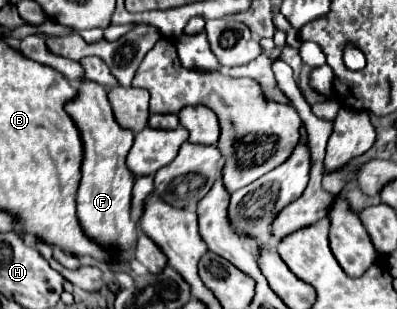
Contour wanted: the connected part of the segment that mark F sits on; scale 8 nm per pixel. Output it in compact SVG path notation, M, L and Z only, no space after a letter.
M83 79L77 87L75 99L67 105L67 113L75 119L83 139L83 167L81 183L77 189L77 219L83 227L83 233L91 241L111 249L109 269L113 273L131 273L131 245L137 241L137 223L131 219L131 189L135 175L129 171L125 159L133 145L133 131L123 129L111 109L107 99L107 87Z

